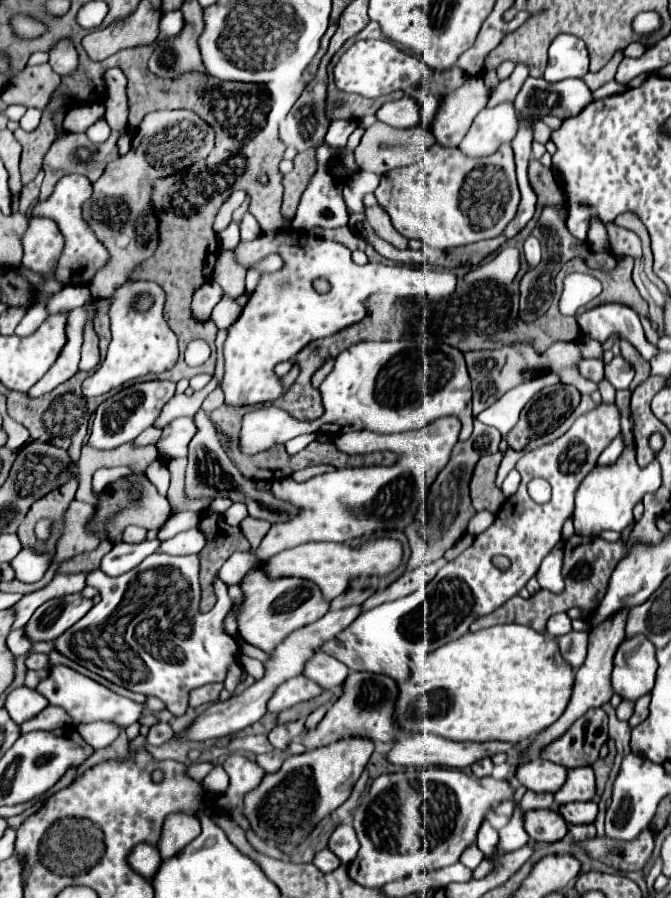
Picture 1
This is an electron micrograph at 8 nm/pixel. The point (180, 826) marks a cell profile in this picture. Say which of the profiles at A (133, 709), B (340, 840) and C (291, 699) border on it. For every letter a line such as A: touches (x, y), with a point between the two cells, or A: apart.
A: apart
B: apart
C: apart

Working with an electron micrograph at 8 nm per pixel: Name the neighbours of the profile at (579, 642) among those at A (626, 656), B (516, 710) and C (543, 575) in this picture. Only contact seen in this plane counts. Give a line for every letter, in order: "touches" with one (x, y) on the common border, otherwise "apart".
A: apart
B: touches (562, 656)
C: apart

